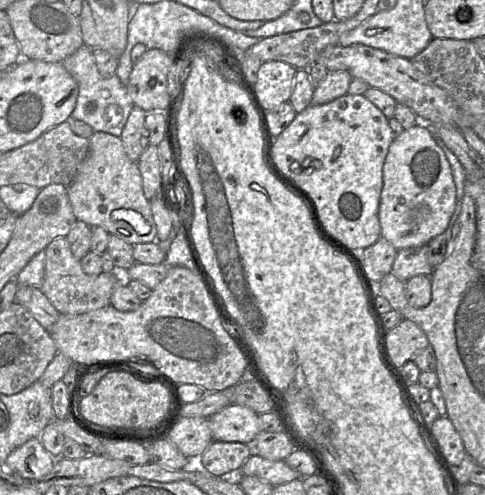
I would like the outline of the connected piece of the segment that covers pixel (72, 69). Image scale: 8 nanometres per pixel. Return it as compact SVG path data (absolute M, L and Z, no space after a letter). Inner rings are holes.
M85 44L81 45L73 54L62 61L65 69L71 74L78 84L78 97L76 106L71 114L71 119L83 121L88 124L95 132L104 132L113 136L120 137L126 124L128 116L135 107L133 101L118 76L102 77L91 48ZM94 102L96 108L93 112L88 112L86 104Z

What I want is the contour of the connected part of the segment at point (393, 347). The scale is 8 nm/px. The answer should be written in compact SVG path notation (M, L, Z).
M403 319L390 329L386 338L388 353L398 367L402 367L429 345L425 332L413 321Z

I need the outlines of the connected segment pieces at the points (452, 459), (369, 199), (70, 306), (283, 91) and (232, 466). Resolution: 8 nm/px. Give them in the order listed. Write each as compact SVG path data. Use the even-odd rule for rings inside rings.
M440 415L430 426L446 459L454 468L458 467L467 453L452 421L447 416Z
M347 93L325 104L309 105L300 113L297 113L290 125L276 137L274 143L273 157L276 164L285 174L292 177L297 184L311 195L317 205L320 219L328 233L347 247L357 250L361 257L363 257L365 248L373 245L379 238L381 238L378 209L383 187L382 168L393 138L394 134L389 127L388 119L373 103L371 103L364 95L350 95Z
M66 237L55 238L45 248L45 276L40 290L60 314L79 315L110 305L112 292L121 279L117 271L92 276L84 273Z
M267 61L261 64L255 90L267 110L275 110L289 102L298 69L281 61Z
M213 440L201 457L203 468L211 475L230 478L239 473L242 465L250 457L250 447L240 442Z

